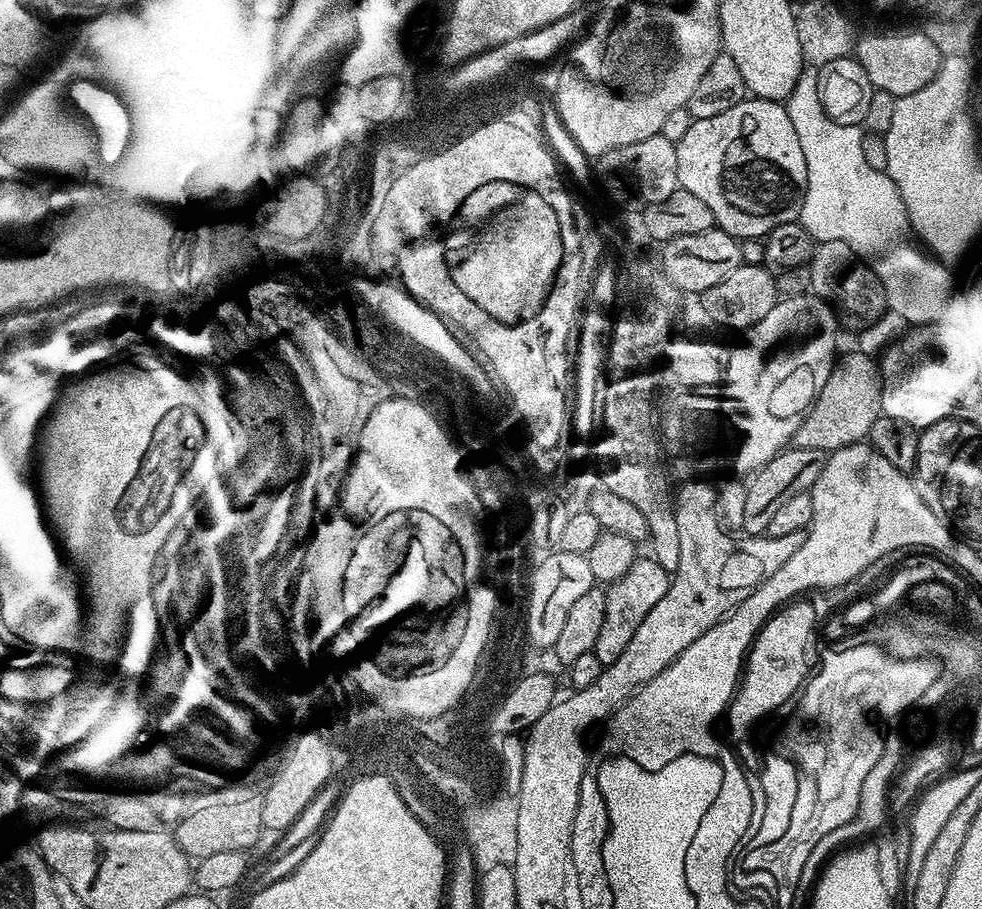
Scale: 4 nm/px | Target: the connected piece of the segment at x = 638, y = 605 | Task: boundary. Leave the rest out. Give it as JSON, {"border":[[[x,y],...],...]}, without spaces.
{"border":[[[637,558],[620,580],[607,585],[606,619],[602,622],[602,630],[598,633],[594,649],[598,662],[606,666],[618,659],[622,650],[626,650],[630,638],[634,638],[642,618],[646,618],[646,614],[650,614],[650,609],[658,603],[658,598],[666,594],[669,583],[670,573],[662,570],[656,560]]]}

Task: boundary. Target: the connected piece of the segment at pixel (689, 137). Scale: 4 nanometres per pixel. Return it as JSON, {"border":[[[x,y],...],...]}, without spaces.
{"border":[[[746,98],[714,118],[693,120],[690,130],[686,130],[675,145],[680,187],[710,206],[716,219],[715,227],[739,241],[760,240],[778,226],[799,221],[808,185],[806,158],[802,155],[798,134],[794,134],[787,107],[781,101]]]}

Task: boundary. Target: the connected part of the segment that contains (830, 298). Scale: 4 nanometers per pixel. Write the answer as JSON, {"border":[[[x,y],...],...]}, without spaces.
{"border":[[[819,241],[813,247],[812,258],[807,265],[812,292],[820,299],[827,300],[843,319],[845,316],[846,319],[853,320],[856,326],[867,326],[884,315],[886,301],[882,282],[872,273],[871,268],[850,250],[850,246],[846,246],[846,242]]]}

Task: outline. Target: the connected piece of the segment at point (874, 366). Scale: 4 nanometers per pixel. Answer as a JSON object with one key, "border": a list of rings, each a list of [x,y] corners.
{"border":[[[853,350],[849,356],[841,355],[832,366],[826,386],[808,411],[808,417],[798,426],[794,441],[797,448],[822,450],[831,454],[851,444],[867,441],[870,426],[879,420],[882,413],[882,378],[880,365],[865,352]]]}

